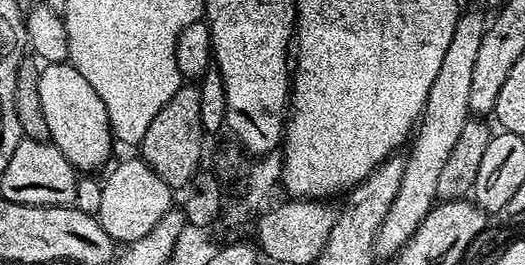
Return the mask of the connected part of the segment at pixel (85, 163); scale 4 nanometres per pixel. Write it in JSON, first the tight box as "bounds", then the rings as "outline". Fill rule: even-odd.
{"bounds":[39,63,115,173],"outline":[[[45,63],[41,67],[39,102],[43,104],[43,113],[47,116],[49,139],[73,168],[89,173],[92,172],[89,170],[108,161],[109,154],[115,148],[115,140],[107,109],[103,101],[99,101],[99,93],[91,89],[91,81],[87,81],[87,77],[83,77],[83,73],[79,73],[72,63]]]}

